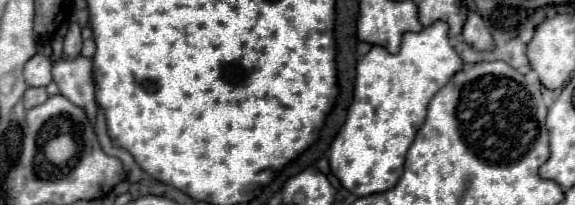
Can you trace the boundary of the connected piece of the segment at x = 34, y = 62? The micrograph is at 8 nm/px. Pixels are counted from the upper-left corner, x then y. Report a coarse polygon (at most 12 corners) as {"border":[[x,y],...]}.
{"border":[[34,54],[24,66],[28,86],[52,82],[52,60]]}

